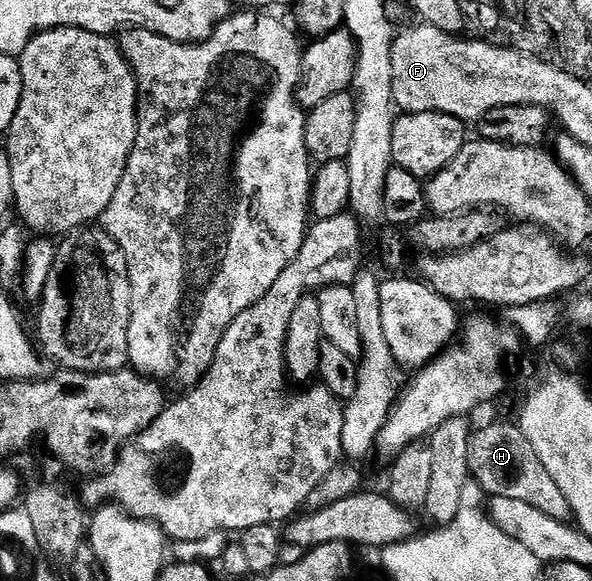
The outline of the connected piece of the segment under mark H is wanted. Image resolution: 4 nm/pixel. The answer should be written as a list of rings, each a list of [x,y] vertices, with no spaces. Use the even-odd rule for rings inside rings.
[[[515,422],[492,423],[475,432],[470,441],[468,457],[468,474],[488,497],[511,497],[513,501],[526,501],[526,505],[534,505],[534,509],[542,509],[546,517],[554,517],[563,523],[573,518],[570,501],[558,489],[554,477],[542,465],[538,453],[534,453],[534,445],[526,441],[526,433]]]

